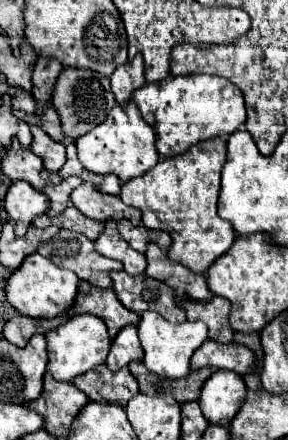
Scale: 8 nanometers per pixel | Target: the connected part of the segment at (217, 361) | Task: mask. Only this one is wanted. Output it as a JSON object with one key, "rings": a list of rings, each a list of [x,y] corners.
{"rings":[[[213,340],[203,342],[191,356],[191,370],[209,366],[219,370],[231,370],[239,376],[245,376],[253,370],[253,364],[255,364],[255,356],[247,346],[219,344]]]}

